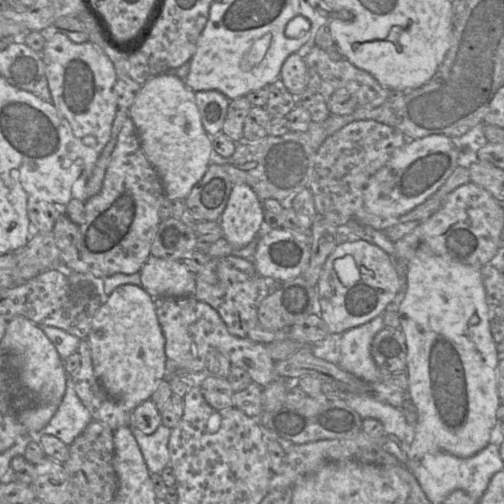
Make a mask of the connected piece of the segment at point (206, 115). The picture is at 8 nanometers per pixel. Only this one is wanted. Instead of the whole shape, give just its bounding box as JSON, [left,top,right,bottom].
[195,90,230,136]

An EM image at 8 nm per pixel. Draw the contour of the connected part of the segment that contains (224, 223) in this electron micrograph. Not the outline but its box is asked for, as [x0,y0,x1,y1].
[217,184,264,248]

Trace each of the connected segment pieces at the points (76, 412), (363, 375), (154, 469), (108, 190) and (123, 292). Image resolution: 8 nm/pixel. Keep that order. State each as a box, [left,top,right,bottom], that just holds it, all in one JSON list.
[[42,374,92,446],[338,316,385,383],[131,424,171,474],[61,117,165,278],[86,284,166,411]]

